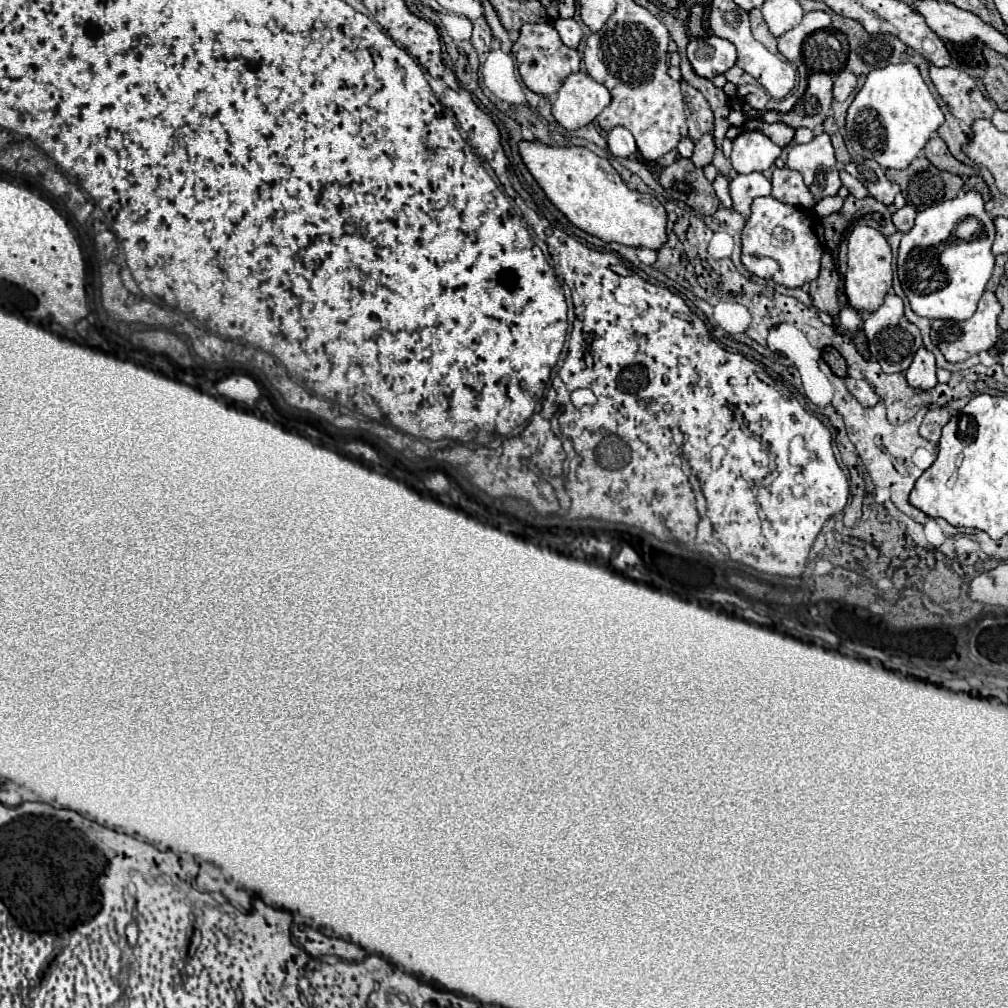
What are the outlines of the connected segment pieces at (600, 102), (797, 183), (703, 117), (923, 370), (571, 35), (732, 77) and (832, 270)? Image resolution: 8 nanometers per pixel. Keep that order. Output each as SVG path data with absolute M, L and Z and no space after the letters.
M572 73L552 103L552 115L564 129L580 129L592 123L610 103L610 93L586 73Z
M782 167L776 169L772 175L772 197L794 207L812 209L816 203L812 201L812 195L808 193L808 187L804 185L800 173Z
M682 85L682 95L686 103L688 137L692 141L698 141L704 133L712 133L712 109L708 109L708 101L704 101L704 95L698 89L692 89L692 85Z
M918 349L914 355L912 365L906 371L906 381L910 387L914 389L932 389L938 381L936 381L936 361L932 351L928 349Z
M558 19L558 21L554 21L554 27L556 27L556 31L566 47L576 49L580 45L582 29L578 27L578 23L574 19Z
M732 67L732 71L728 71L726 73L726 79L730 81L730 83L734 83L734 85L746 85L746 83L754 83L754 77L752 75L748 75L748 73L742 73L738 67Z
M830 253L822 255L822 267L820 267L820 275L818 279L814 279L810 283L810 299L812 305L832 317L838 315L838 271L834 265L834 259Z

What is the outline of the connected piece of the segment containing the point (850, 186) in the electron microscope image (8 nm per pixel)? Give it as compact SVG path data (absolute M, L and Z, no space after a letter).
M840 169L838 173L840 173L840 181L842 181L842 185L850 191L850 195L854 195L854 197L859 199L871 196L866 187L859 181L856 181L850 173L847 173L844 169Z

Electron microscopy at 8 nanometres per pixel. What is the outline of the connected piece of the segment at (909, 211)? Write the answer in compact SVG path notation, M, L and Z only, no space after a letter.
M904 205L902 209L898 209L898 211L892 215L892 221L894 221L894 225L896 225L898 231L906 233L906 231L912 229L914 217L916 217L916 209L910 207L910 205Z

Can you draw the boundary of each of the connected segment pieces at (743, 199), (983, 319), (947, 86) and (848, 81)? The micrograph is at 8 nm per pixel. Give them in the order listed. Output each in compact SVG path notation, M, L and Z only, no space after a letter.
M762 173L736 175L730 181L730 195L734 201L734 209L744 217L750 215L750 205L756 197L770 195L770 181Z
M986 291L980 297L976 313L968 321L944 321L944 319L932 321L930 339L942 351L946 361L950 361L950 363L966 361L968 357L972 357L972 355L976 355L980 351L988 351L990 347L994 347L994 343L998 339L998 323L996 321L998 321L1000 311L1002 309L1000 309L1000 303L998 303L996 295L992 291Z
M930 65L930 79L956 119L964 121L966 125L972 125L974 119L982 117L992 119L996 111L994 105L982 95L976 81L968 73L954 67Z
M842 69L834 77L832 85L832 103L833 101L843 102L856 87L856 75L848 69Z

